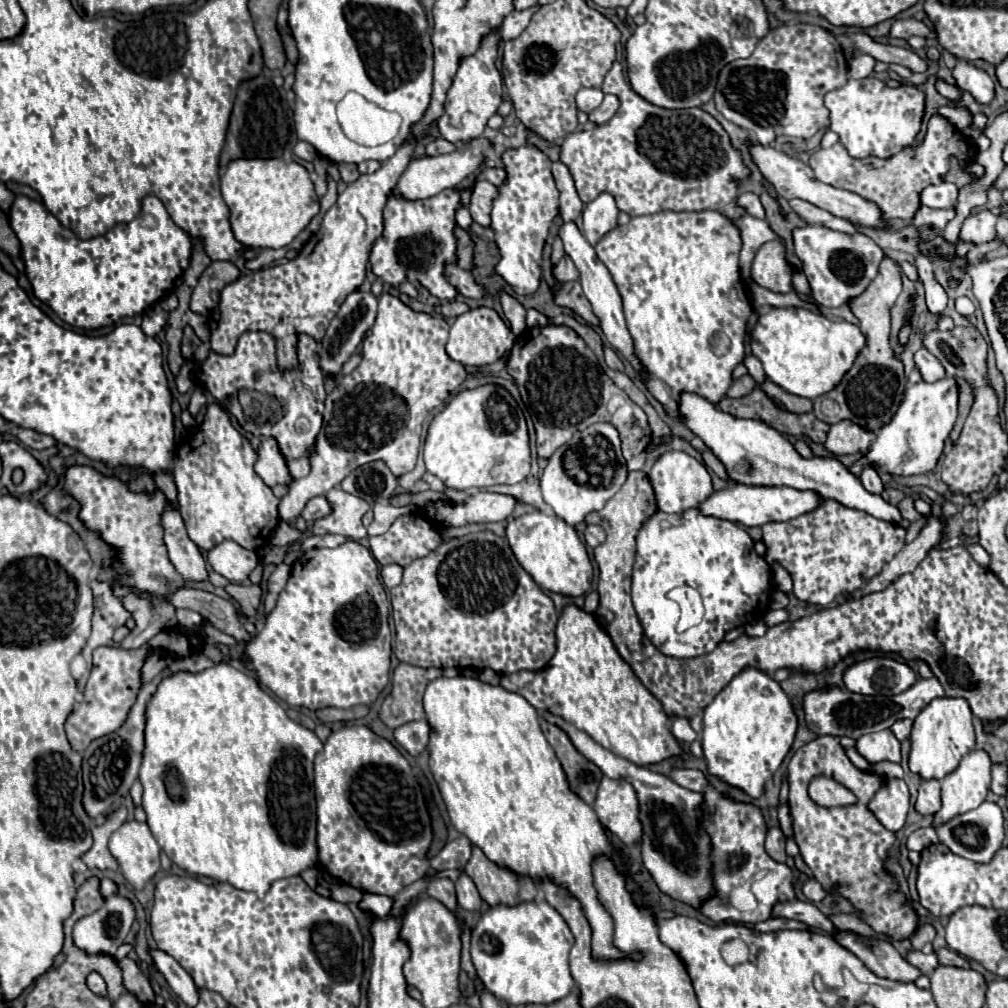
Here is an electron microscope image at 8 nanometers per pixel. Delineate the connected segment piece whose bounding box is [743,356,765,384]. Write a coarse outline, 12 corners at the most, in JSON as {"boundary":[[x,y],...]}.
{"boundary":[[745,356],[743,364],[757,384],[765,380],[755,356]]}

